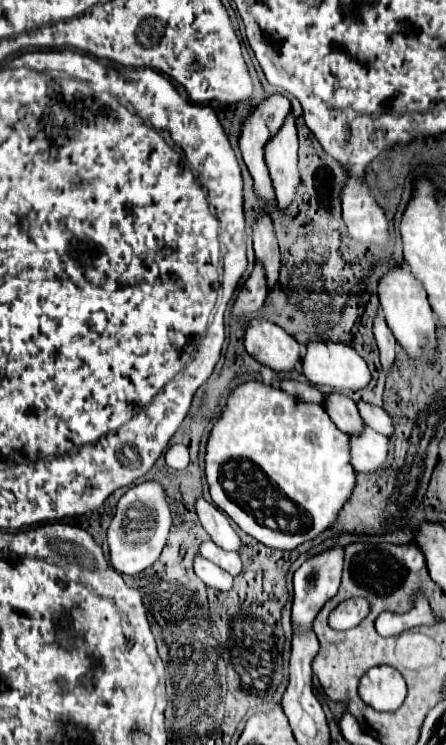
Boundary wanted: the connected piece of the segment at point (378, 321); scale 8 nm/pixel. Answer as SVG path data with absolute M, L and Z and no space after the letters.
M376 313L376 317L374 317L374 337L376 337L378 349L380 349L382 365L388 371L396 359L396 339L394 339L392 331L388 329L388 325L380 313Z

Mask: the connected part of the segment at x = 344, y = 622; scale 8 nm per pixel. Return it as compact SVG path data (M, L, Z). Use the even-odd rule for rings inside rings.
M352 597L346 599L342 603L338 603L330 617L328 617L328 625L332 629L352 629L360 623L360 619L364 619L370 613L370 603L368 599L360 599L360 597Z

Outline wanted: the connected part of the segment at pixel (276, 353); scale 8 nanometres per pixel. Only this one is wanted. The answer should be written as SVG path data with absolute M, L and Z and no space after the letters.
M252 319L244 333L246 351L274 371L288 371L300 361L300 345L282 327L266 319Z

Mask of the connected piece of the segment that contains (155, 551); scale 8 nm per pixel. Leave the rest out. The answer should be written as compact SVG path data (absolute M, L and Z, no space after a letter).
M146 481L130 487L118 501L116 515L106 531L106 541L110 549L110 565L124 575L138 575L150 567L162 553L166 545L168 531L172 525L172 513L160 483Z

